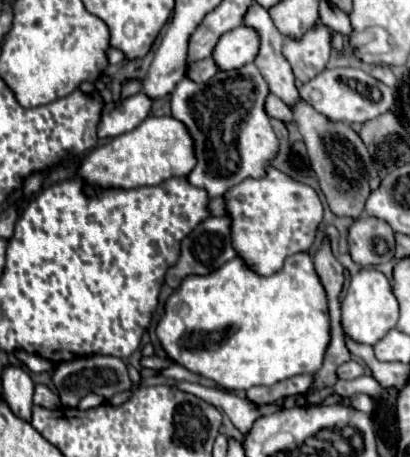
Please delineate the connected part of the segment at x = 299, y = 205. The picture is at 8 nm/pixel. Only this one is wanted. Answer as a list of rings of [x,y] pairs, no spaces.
[[[267,166],[263,178],[247,178],[235,188],[229,188],[225,194],[225,210],[231,218],[231,246],[259,276],[279,272],[287,256],[307,252],[323,218],[323,206],[315,190],[295,182],[273,166]]]

